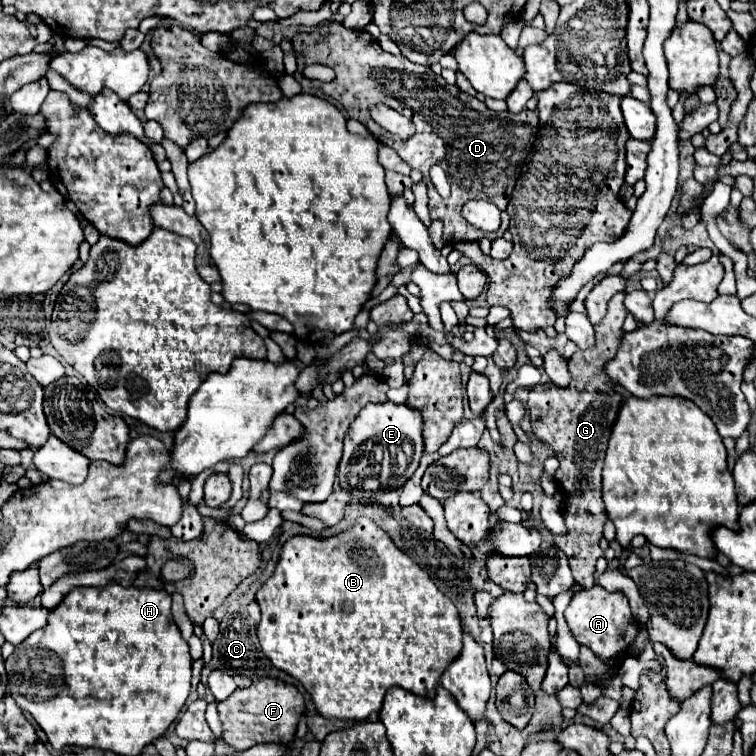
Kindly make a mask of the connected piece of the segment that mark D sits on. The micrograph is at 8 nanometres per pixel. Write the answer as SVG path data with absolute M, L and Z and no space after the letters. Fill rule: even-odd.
M337 21L325 23L311 33L297 33L293 37L293 47L297 51L295 77L301 83L309 83L309 79L303 75L307 65L327 65L335 71L335 79L331 83L315 81L315 87L335 97L343 107L369 109L371 105L387 105L413 121L417 129L415 135L409 139L399 139L385 135L385 131L379 129L379 125L371 119L369 111L347 111L347 117L361 121L377 141L393 147L411 169L421 171L429 193L429 213L433 221L439 219L445 225L445 243L479 241L481 237L487 237L485 231L475 229L461 217L461 207L469 199L483 199L499 205L499 209L505 211L521 167L535 143L535 111L491 111L485 103L459 91L457 85L445 83L445 79L433 73L429 67L409 63L405 57L389 55L367 31L347 29ZM323 31L329 31L327 37L323 37ZM431 165L441 165L447 173L451 197L441 199L437 195L429 179Z

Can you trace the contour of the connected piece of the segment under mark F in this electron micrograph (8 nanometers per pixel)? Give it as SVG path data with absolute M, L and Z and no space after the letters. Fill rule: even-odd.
M261 677L249 687L235 689L225 701L217 703L217 711L223 723L223 741L235 749L249 749L257 743L291 743L297 731L297 721L301 713L305 713L305 703L295 685L275 677Z

